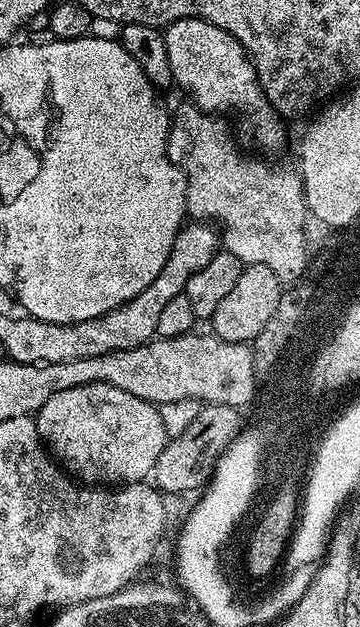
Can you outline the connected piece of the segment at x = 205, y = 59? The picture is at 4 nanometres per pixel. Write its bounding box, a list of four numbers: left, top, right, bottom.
[164,19,286,151]

